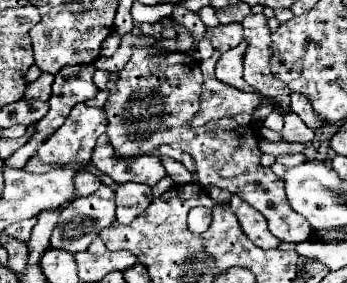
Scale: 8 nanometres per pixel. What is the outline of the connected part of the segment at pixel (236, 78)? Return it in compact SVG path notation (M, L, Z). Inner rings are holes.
M241 40L239 46L227 50L217 66L215 66L215 76L217 80L237 88L237 90L243 90L243 92L253 92L253 88L243 80L243 66L241 66L241 58L245 56L245 40Z

